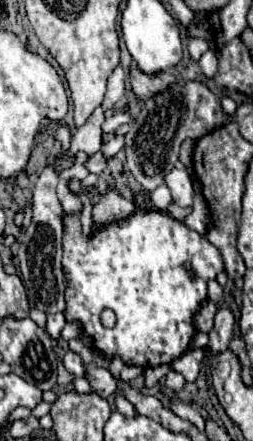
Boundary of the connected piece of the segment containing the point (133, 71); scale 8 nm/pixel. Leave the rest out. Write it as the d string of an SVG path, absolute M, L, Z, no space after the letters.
M131 67L129 75L131 75L131 87L137 93L137 97L141 97L141 99L153 97L155 93L159 93L175 83L175 77L169 71L155 73L155 77L151 77L151 75L143 73L139 67Z

